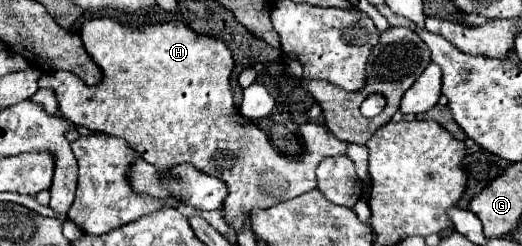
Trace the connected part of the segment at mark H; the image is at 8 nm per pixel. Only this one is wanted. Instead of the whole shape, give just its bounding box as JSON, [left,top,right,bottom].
[40,18,346,230]

